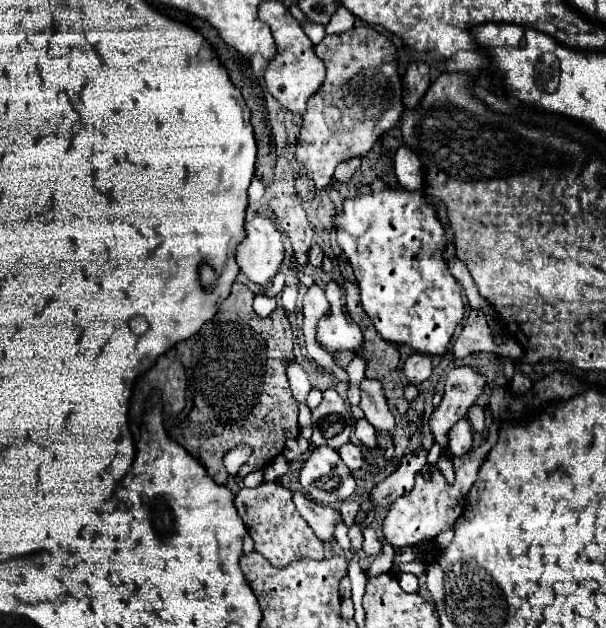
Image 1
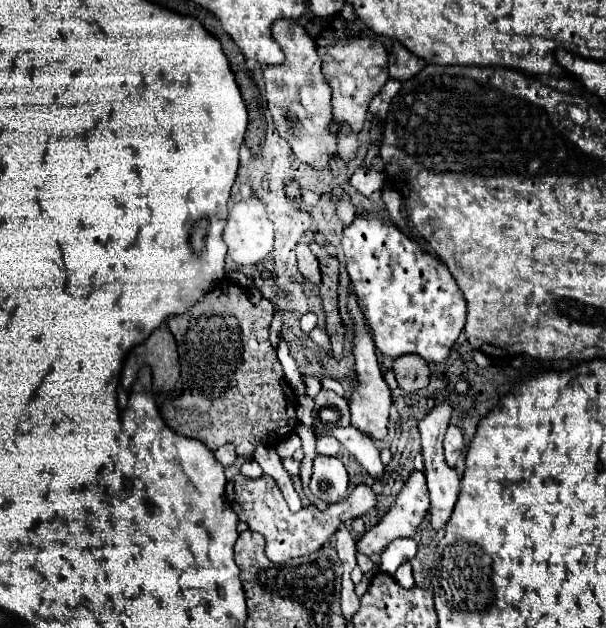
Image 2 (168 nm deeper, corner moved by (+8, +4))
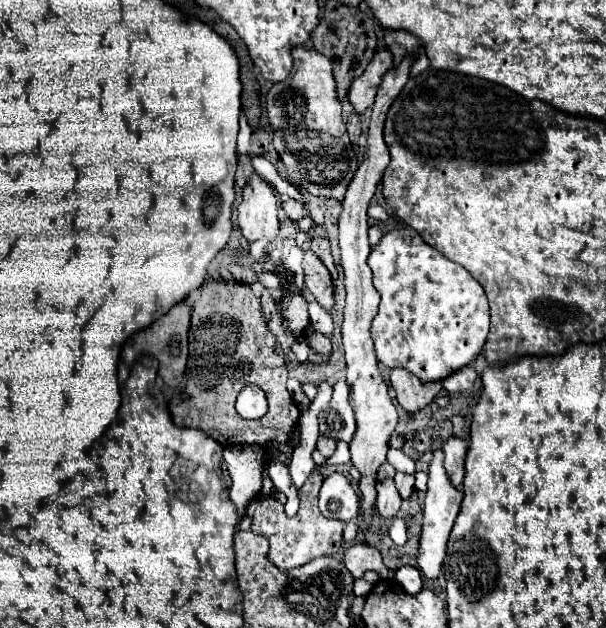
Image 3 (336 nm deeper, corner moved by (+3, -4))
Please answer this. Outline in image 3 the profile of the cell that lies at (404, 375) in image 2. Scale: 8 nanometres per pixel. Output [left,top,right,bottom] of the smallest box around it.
[390,368,442,414]

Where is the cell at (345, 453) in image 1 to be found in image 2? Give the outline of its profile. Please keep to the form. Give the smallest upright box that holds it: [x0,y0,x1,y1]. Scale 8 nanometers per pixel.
[317,436,341,456]

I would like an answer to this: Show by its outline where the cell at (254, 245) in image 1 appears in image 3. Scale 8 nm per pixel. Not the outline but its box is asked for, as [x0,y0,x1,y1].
[238,174,278,242]

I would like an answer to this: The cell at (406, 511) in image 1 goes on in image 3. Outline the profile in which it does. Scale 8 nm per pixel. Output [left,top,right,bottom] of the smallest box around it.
[344,542,394,580]

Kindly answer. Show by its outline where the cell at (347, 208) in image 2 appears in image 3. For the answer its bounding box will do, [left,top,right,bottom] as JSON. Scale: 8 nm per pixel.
[338,58,412,522]

